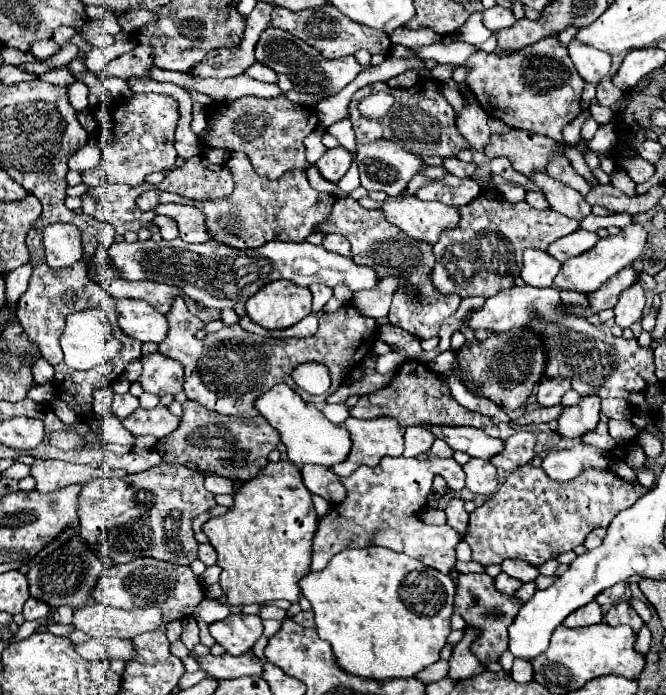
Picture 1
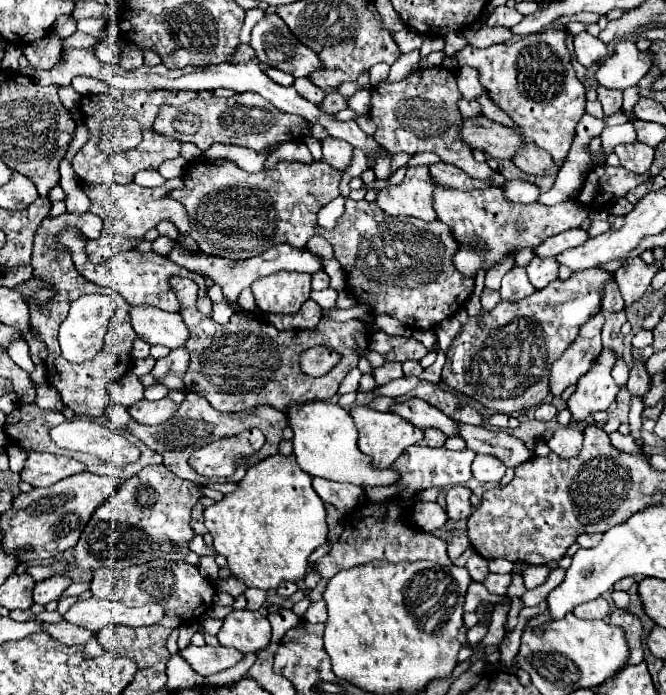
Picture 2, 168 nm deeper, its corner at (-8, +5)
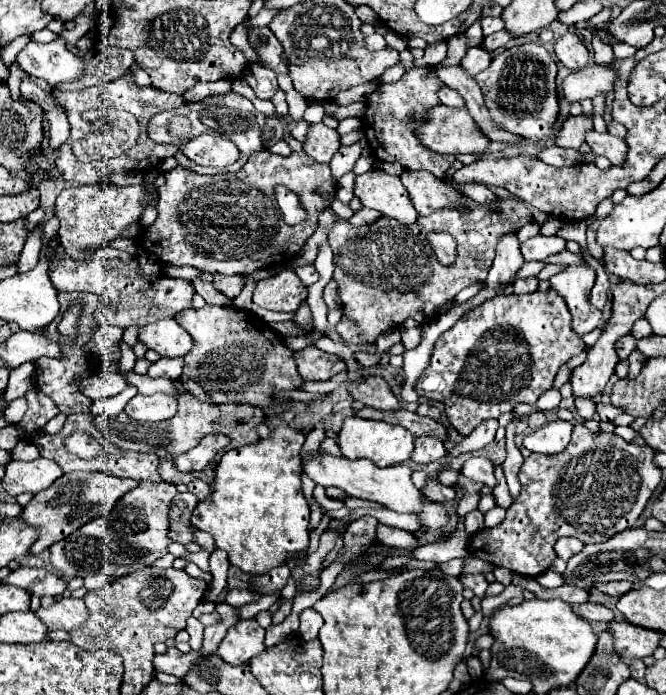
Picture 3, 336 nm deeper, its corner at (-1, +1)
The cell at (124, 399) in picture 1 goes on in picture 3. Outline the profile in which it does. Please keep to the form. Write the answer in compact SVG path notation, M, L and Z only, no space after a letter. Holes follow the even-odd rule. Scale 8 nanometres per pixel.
M93 373L79 383L79 391L91 401L113 397L127 387L127 381L115 373Z

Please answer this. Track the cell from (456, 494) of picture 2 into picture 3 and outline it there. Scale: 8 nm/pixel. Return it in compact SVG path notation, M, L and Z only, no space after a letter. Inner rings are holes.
M429 479L421 491L425 497L429 497L431 501L437 501L437 503L447 503L447 501L455 499L455 489L441 485L437 479Z

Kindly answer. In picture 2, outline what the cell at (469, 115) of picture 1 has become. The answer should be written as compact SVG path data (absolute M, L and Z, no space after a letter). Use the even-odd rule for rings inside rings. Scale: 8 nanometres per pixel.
M460 99L460 113L464 119L474 119L474 117L480 117L482 115L482 107L478 101L466 101L466 99Z

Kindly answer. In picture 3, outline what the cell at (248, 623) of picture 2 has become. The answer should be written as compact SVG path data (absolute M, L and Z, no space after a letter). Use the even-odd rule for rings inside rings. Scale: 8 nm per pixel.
M239 621L227 631L217 653L231 665L247 665L253 657L265 651L265 629L255 621Z

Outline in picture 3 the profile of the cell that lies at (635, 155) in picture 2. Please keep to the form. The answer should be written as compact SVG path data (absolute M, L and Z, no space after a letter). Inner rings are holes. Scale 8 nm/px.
M595 129L587 131L585 143L591 147L593 153L607 157L613 165L621 165L625 161L625 143L619 137L613 137L609 133L597 133Z

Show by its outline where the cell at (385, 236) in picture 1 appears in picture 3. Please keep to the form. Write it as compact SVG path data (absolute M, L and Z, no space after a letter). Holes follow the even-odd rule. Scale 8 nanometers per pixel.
M465 199L463 203L467 213L461 213L457 209L443 209L435 211L427 217L417 217L415 223L405 225L391 217L379 217L373 225L353 227L349 221L339 219L335 227L329 233L329 243L333 247L335 255L335 271L333 279L339 285L339 299L343 305L343 319L335 325L335 331L345 343L353 345L369 345L373 343L381 333L395 329L403 325L405 319L413 317L419 323L431 321L439 315L441 307L453 299L461 289L467 285L473 285L477 281L487 279L487 271L481 267L491 267L493 255L495 255L495 243L505 231L517 231L519 227L533 221L531 209L515 199L497 199L497 203L477 203L473 199ZM425 231L445 231L457 239L457 263L453 267L441 267L437 259L433 259L433 251L429 251L429 243L425 243Z

